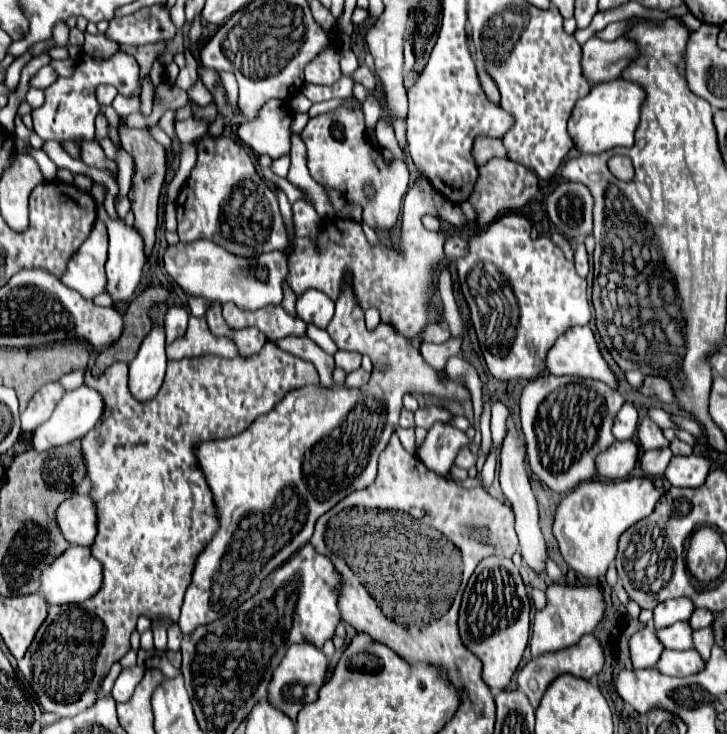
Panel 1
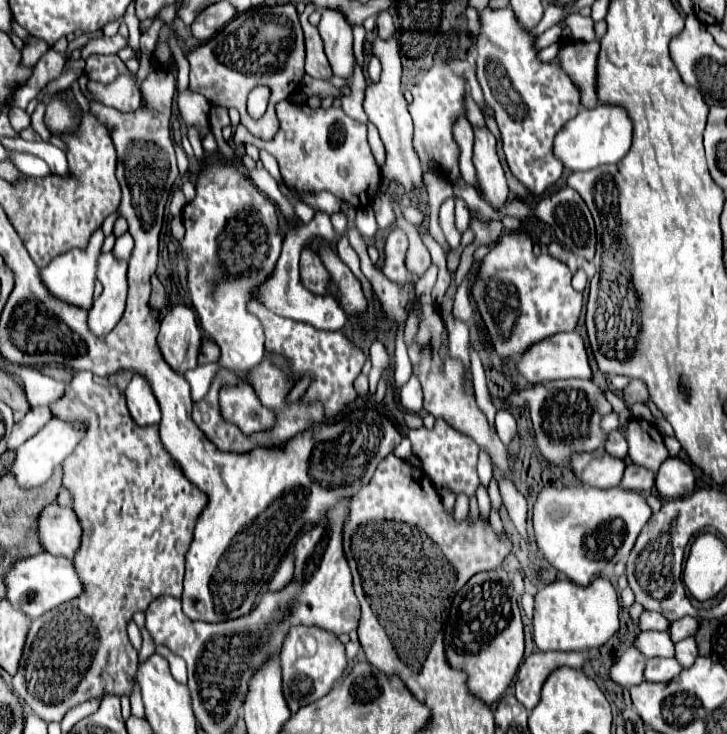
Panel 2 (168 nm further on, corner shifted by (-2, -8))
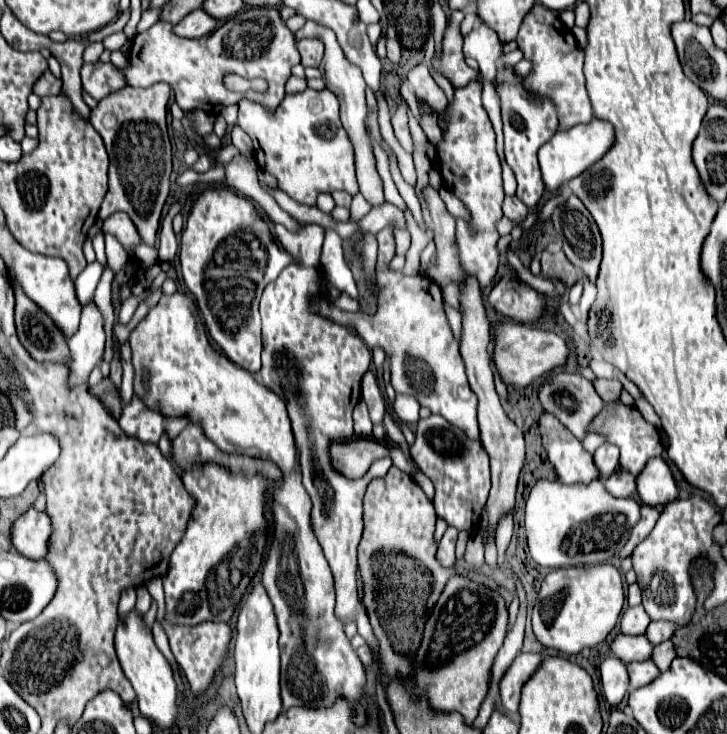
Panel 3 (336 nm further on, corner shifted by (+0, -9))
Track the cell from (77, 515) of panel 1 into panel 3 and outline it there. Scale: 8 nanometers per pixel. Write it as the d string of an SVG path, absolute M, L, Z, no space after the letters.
M33 507L29 511L25 511L23 515L19 515L19 519L15 519L13 529L11 529L11 543L13 543L15 551L25 555L27 559L43 559L47 555L49 537L51 537L51 521L49 521L47 513L39 513Z

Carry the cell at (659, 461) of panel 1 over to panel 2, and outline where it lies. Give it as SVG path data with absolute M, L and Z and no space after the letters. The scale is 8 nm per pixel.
M627 464L627 470L625 470L625 476L623 476L621 488L647 494L647 492L651 492L655 488L655 476L657 474L653 470L645 470L643 466Z

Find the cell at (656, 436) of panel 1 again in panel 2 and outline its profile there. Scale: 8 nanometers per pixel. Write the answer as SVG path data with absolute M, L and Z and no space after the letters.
M631 418L631 422L627 424L627 444L631 462L649 470L659 470L661 462L669 458L663 436L651 422Z

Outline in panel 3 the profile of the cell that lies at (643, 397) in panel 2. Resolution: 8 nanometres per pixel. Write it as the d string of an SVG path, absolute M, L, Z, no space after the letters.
M595 379L595 381L593 381L593 387L595 387L595 391L599 393L599 397L601 397L603 401L619 399L621 383L619 383L617 379Z

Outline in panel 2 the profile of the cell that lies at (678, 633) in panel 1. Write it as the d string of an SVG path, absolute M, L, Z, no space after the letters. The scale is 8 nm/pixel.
M641 632L633 642L637 650L641 650L647 658L665 656L673 658L673 642L669 640L667 632Z

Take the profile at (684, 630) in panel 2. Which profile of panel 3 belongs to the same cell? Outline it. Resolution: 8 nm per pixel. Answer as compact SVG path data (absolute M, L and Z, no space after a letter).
M651 621L647 631L645 631L645 637L649 639L651 645L657 645L657 643L663 643L663 641L669 641L671 635L675 633L675 623L667 623L667 621Z

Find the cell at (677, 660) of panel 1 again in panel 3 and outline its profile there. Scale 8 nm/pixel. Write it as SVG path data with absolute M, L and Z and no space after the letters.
M641 661L641 663L629 663L627 673L629 673L629 687L637 689L651 683L659 675L659 669L655 667L653 661Z

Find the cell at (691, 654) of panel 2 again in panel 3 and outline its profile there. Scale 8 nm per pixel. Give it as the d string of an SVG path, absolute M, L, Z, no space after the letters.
M671 641L659 643L659 645L653 647L651 661L659 667L659 671L667 671L667 667L671 665L673 659L675 659L675 649L673 649L673 643Z

